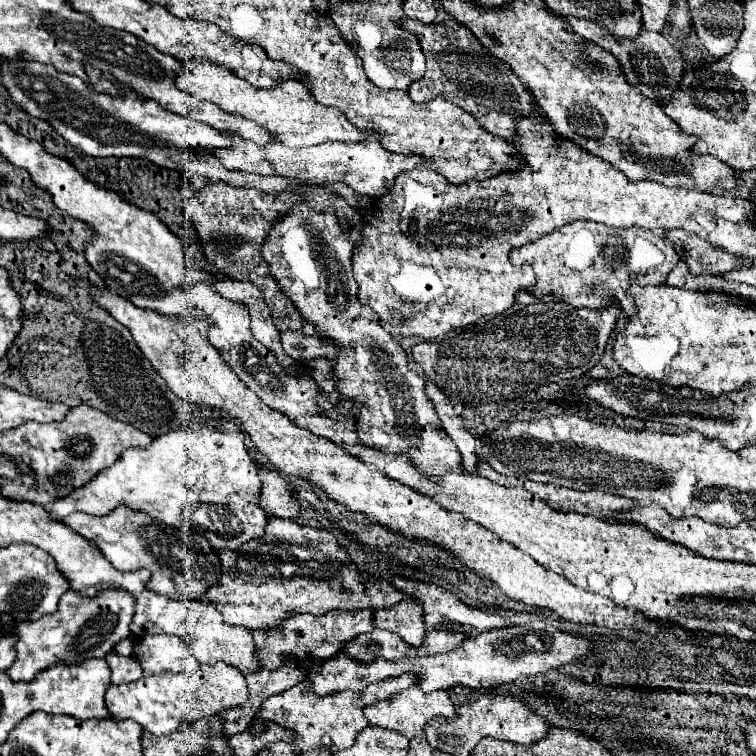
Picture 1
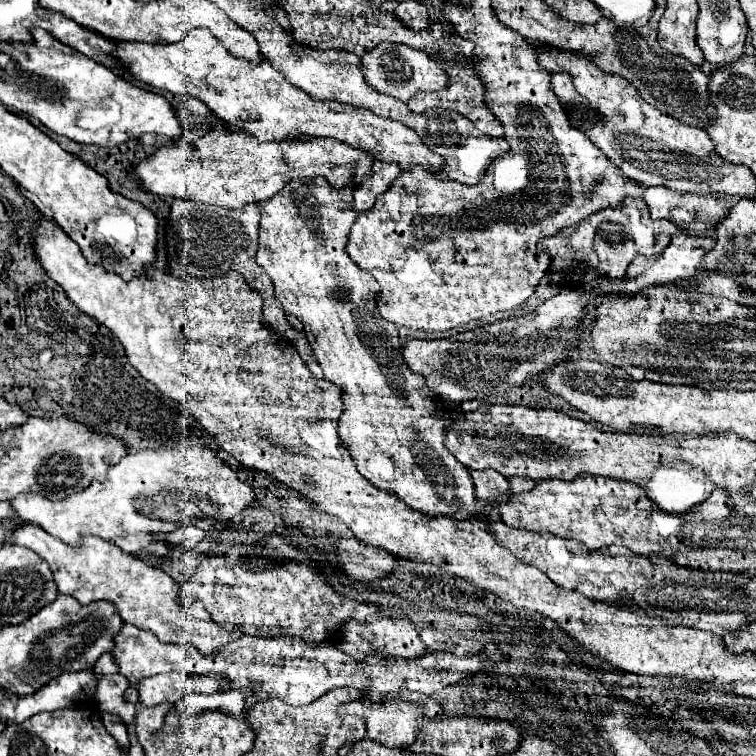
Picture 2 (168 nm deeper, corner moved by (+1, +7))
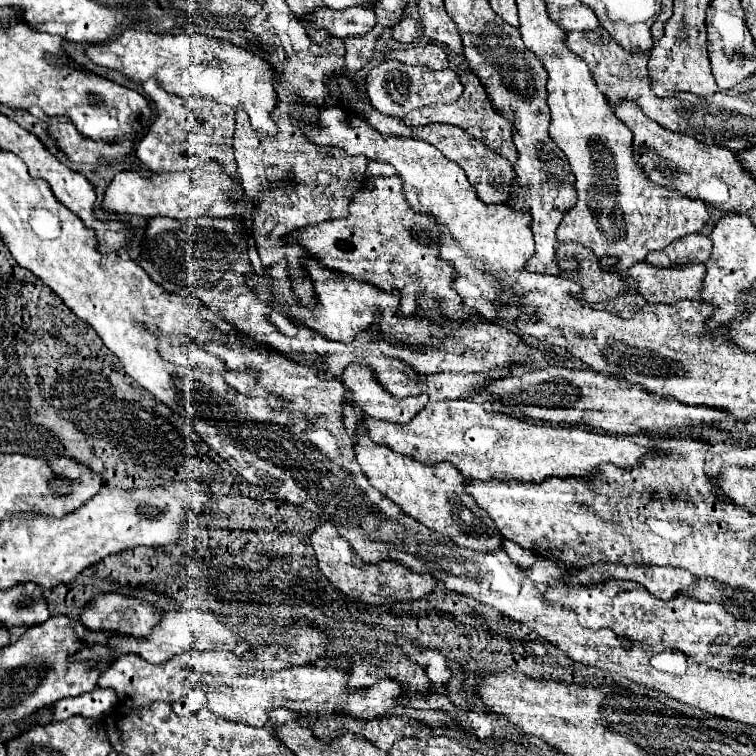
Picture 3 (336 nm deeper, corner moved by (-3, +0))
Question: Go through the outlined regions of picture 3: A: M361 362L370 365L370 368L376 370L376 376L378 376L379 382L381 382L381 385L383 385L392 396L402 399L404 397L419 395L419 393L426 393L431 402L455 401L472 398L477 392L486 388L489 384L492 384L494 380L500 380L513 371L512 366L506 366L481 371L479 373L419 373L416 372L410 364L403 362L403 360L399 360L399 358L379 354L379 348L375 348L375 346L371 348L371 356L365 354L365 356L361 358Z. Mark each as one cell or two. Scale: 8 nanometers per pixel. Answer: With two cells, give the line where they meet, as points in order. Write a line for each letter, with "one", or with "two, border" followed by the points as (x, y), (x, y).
A: one

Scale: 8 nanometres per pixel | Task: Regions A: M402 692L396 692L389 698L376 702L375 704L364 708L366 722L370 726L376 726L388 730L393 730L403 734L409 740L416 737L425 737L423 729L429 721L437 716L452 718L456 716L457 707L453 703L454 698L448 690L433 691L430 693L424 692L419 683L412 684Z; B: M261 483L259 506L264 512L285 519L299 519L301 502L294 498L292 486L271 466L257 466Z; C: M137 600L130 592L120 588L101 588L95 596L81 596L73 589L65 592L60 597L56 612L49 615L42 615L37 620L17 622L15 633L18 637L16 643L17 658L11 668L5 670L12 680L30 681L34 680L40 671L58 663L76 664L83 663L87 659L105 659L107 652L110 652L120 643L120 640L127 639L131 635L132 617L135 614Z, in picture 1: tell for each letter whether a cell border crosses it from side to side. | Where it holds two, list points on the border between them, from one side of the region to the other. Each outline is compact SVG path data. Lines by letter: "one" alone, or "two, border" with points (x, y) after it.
A: one
B: one
C: one

